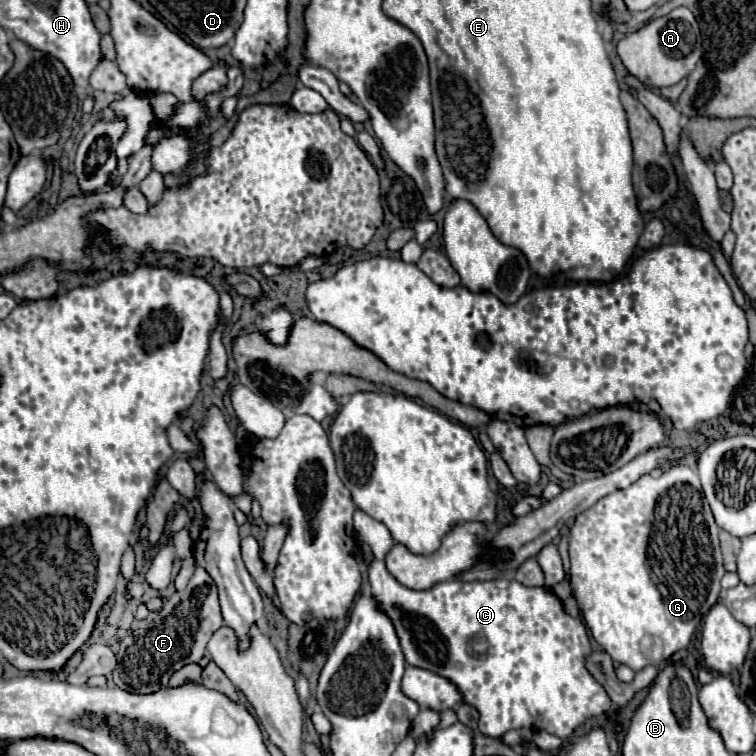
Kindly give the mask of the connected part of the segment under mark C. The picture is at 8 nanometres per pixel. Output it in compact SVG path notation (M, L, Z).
M372 562L370 564L370 586L372 586L374 598L380 602L382 610L386 610L388 616L392 618L392 622L394 622L394 628L398 632L398 638L400 638L400 644L402 644L402 650L404 650L404 656L406 656L406 662L412 664L412 666L418 666L418 668L432 670L432 672L452 680L458 686L458 690L462 692L464 702L478 708L478 712L480 712L480 732L482 734L492 736L492 738L500 738L500 736L504 736L506 732L510 732L514 728L530 728L530 730L546 730L546 732L556 734L556 736L560 736L564 740L564 738L570 738L574 734L574 730L582 726L582 722L588 722L590 718L596 718L596 716L606 714L610 710L610 706L612 706L610 696L606 694L604 686L586 670L586 658L590 656L592 646L590 646L584 624L578 618L568 616L564 612L564 608L562 608L560 598L556 598L548 588L528 588L528 586L522 586L520 582L516 582L516 580L492 578L492 580L484 580L484 582L448 580L448 582L436 584L432 590L420 590L418 592L418 590L410 590L410 588L402 586L386 570L384 562Z

